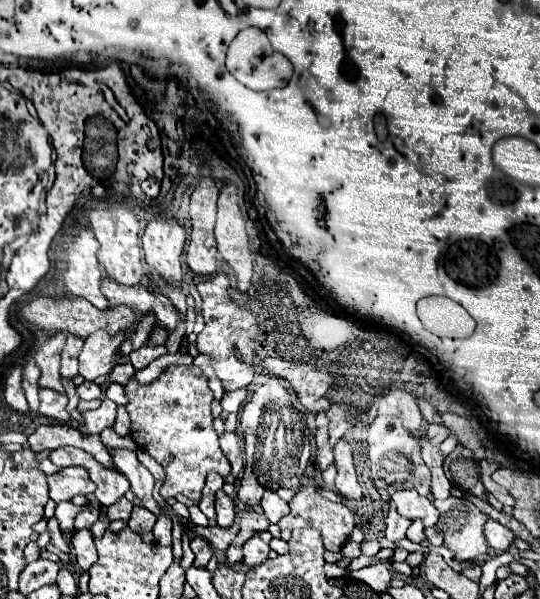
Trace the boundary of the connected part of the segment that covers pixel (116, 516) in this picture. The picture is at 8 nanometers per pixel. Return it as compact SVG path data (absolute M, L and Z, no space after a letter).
M123 496L123 498L119 498L113 506L109 506L107 508L107 516L111 518L111 520L129 520L129 516L131 516L131 508L133 508L133 504Z

